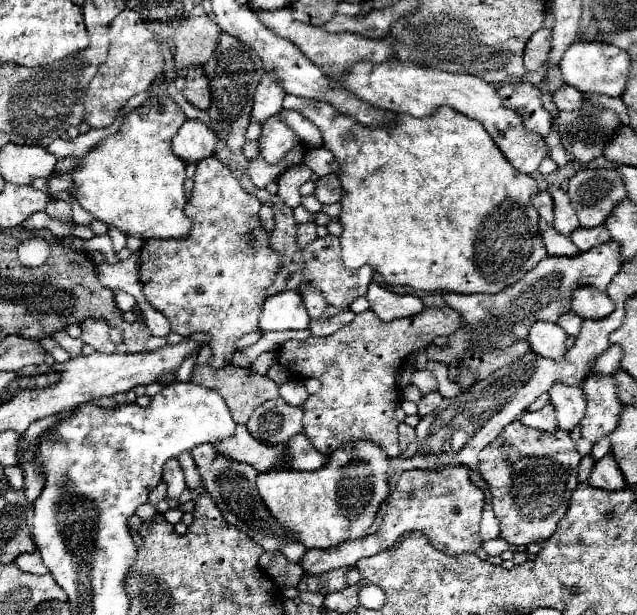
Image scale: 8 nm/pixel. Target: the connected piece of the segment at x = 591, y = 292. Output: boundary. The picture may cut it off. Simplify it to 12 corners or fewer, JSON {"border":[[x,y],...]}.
{"border":[[590,285],[572,293],[572,311],[600,319],[614,311],[612,299]]}

